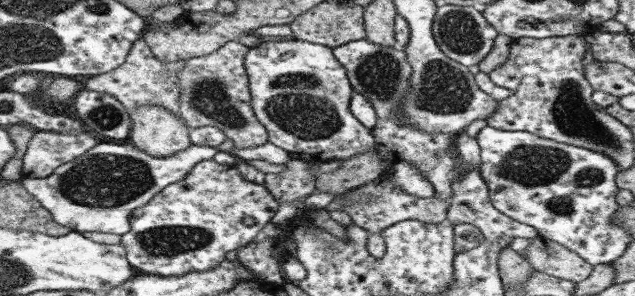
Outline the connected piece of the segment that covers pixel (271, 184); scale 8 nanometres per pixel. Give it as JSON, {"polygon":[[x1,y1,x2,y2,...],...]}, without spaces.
{"polygon":[[294,156,281,173,265,174,264,186,278,204,292,203,315,193,314,171,309,162]]}

